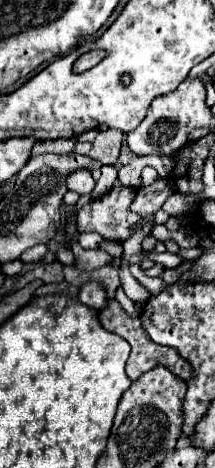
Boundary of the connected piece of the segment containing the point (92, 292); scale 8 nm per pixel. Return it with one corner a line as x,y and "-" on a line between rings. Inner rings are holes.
95,280
85,282
85,284
79,288
77,298
79,298
83,304
95,308
97,312
101,312
103,308
107,308
107,300
109,300
107,294
105,294
103,284
99,284
99,282
95,282

